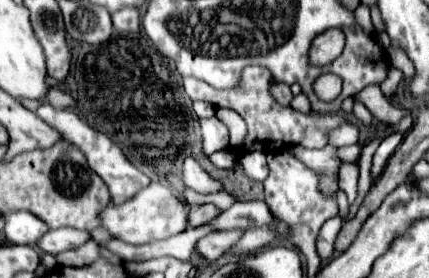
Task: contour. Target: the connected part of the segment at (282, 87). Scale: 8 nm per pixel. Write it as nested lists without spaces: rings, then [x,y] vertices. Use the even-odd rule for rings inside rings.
[[[276,82],[274,84],[272,94],[275,100],[283,106],[289,106],[292,98],[294,97],[290,87],[281,82]]]

